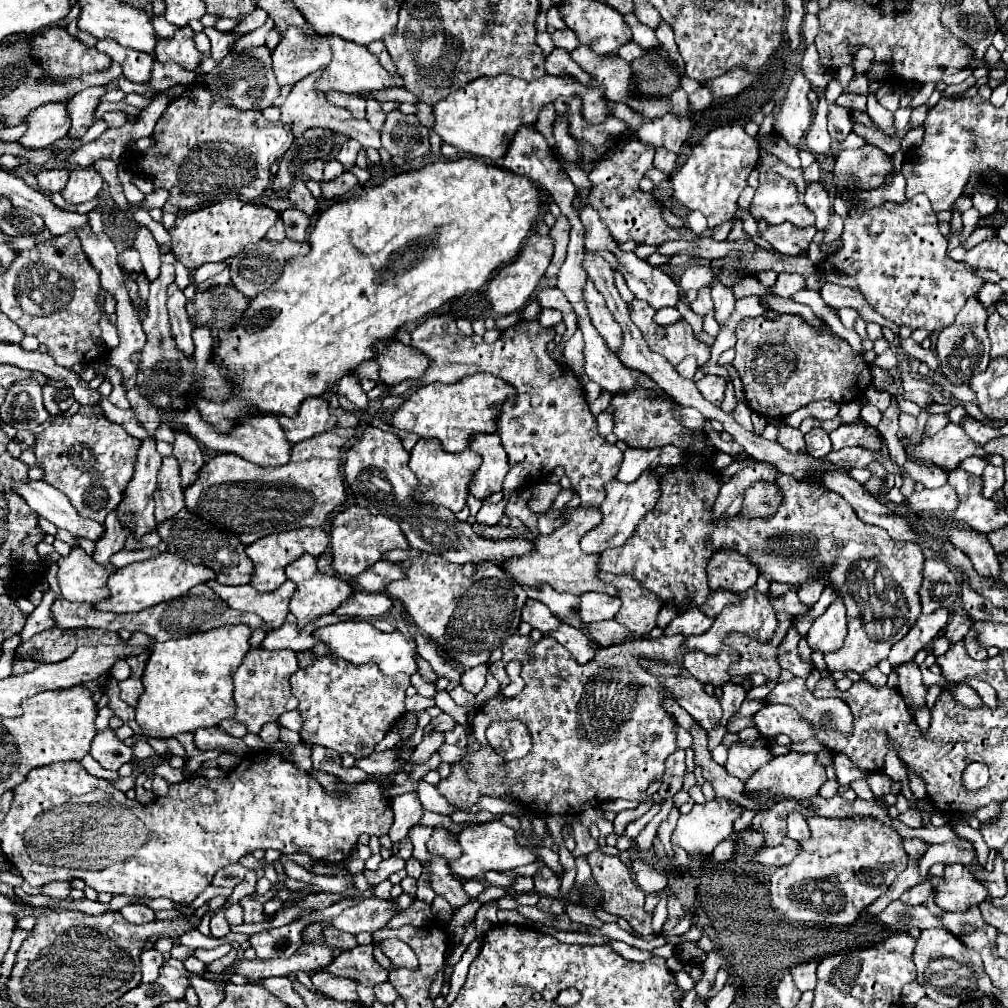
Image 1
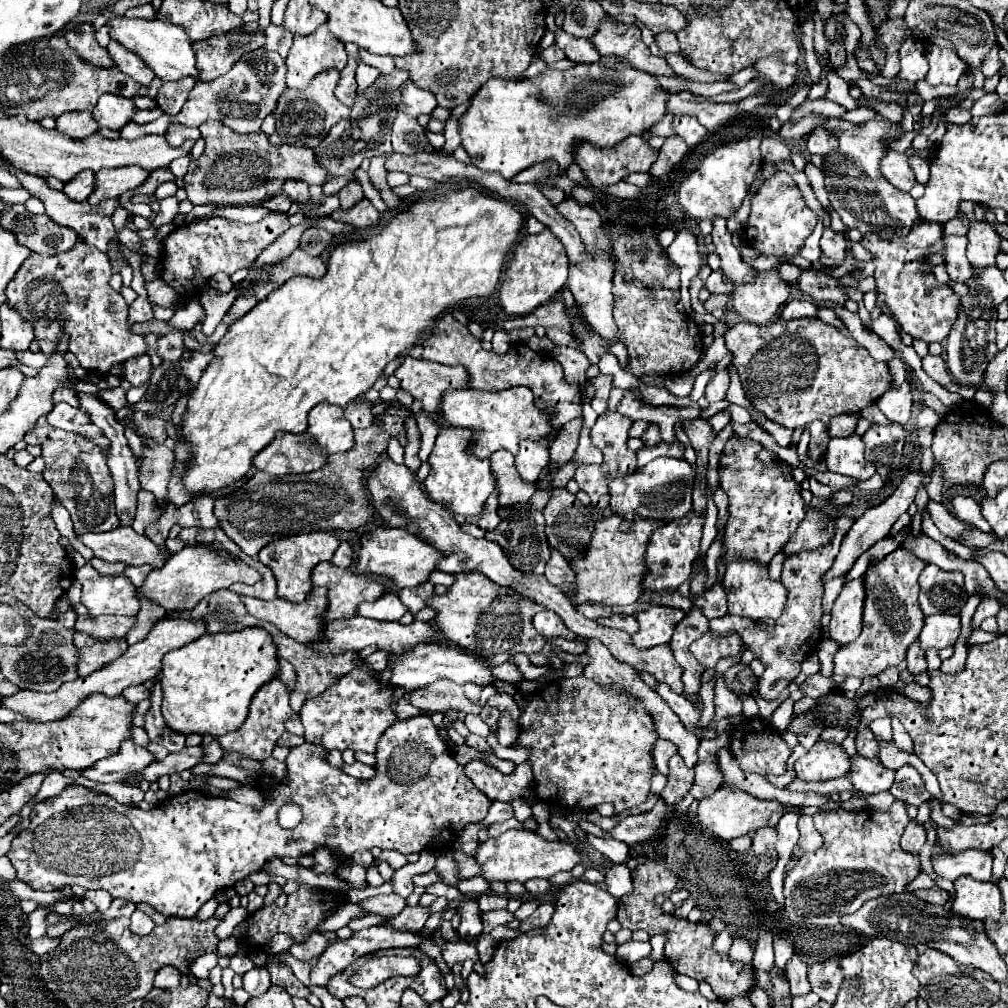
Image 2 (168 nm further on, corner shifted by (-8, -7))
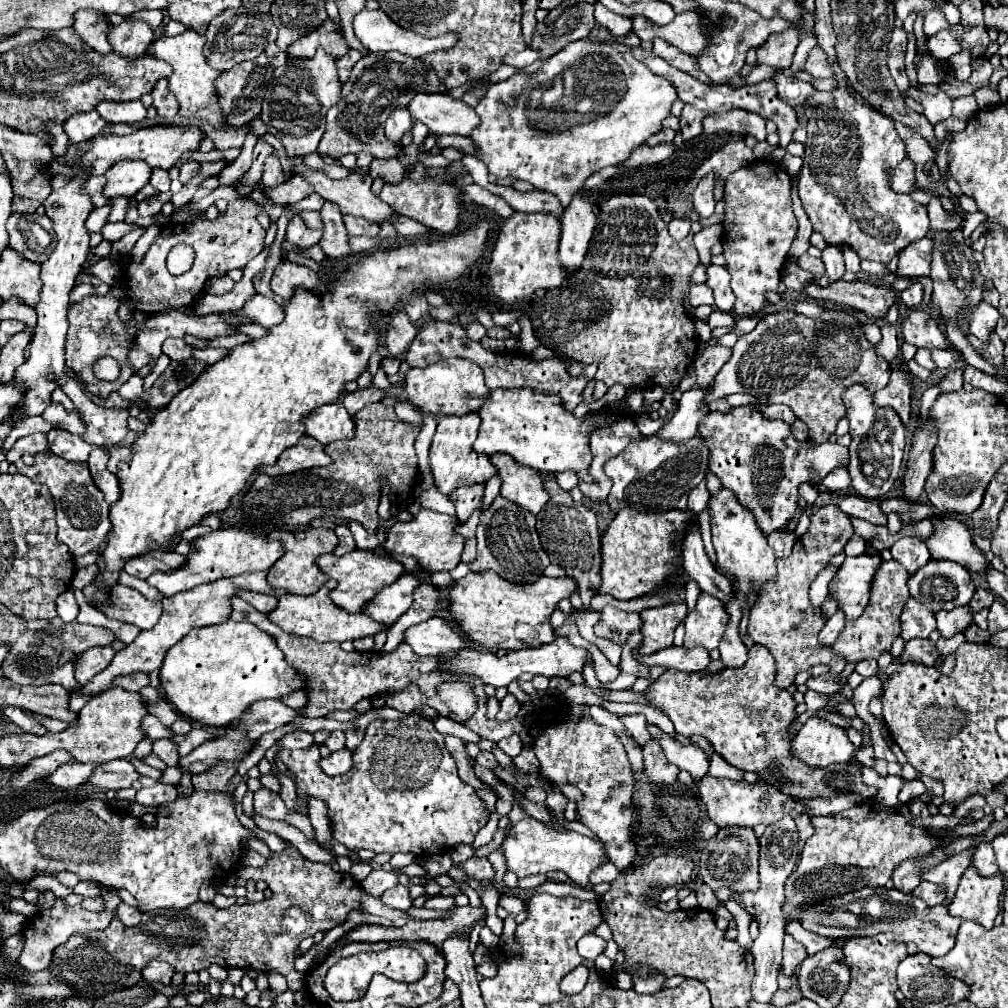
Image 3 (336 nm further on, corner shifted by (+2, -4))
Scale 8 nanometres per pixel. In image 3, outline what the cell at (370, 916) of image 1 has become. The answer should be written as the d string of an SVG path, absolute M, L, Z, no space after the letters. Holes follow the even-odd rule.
M437 895L437 897L427 899L423 907L425 907L425 909L449 909L449 907L453 907L453 897L443 897L443 895Z

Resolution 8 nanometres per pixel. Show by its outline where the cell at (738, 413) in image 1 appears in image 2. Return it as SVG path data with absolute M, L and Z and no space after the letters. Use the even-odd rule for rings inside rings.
M732 404L729 410L732 420L736 423L747 424L752 421L751 414L741 406Z

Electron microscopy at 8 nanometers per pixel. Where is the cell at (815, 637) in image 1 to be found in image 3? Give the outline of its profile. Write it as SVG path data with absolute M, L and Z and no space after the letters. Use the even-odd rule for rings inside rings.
M859 555L847 557L835 577L829 583L829 597L845 613L847 621L855 621L869 601L869 585L873 579L873 569L877 569L879 555Z

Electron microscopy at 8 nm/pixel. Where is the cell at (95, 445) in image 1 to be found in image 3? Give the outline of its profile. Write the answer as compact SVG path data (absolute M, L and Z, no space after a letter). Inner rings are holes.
M45 451L35 455L35 463L31 466L26 466L21 459L14 464L19 473L27 475L35 483L45 483L49 487L57 509L57 527L59 527L57 539L69 547L73 557L81 557L93 549L99 549L105 543L107 533L111 531L109 505L105 503L103 493L95 485L87 469L87 463L67 461L51 451Z

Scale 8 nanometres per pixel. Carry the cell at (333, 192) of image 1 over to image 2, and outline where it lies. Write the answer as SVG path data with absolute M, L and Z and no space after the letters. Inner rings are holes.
M361 200L355 208L343 212L343 210L337 210L333 214L333 220L339 220L339 222L345 222L353 228L371 228L371 226L377 226L379 220L381 220L381 214L371 206L369 200Z

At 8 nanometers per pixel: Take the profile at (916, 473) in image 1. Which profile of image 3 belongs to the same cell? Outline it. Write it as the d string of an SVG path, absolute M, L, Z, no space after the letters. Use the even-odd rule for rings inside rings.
M733 407L729 413L709 413L699 421L699 433L709 445L709 471L715 473L723 487L733 491L739 503L755 515L763 535L781 531L789 525L797 511L797 487L809 481L809 467L829 471L849 465L849 451L839 443L813 445L811 441L795 441L789 425L783 421L767 421L757 409Z

